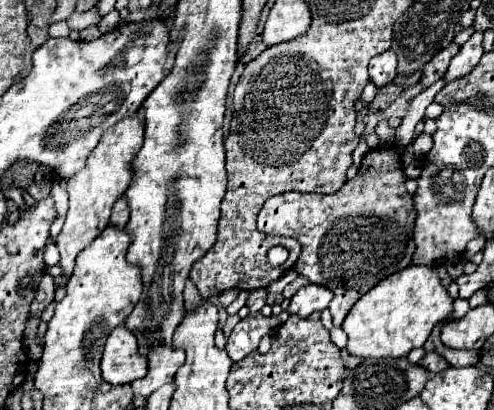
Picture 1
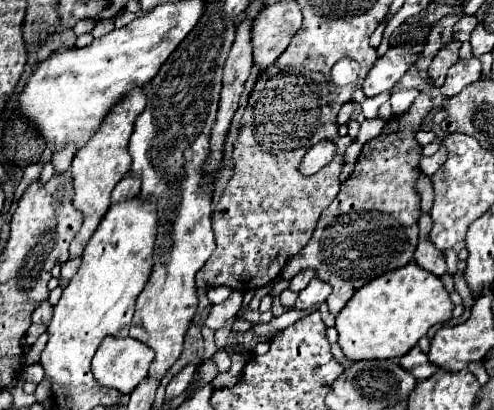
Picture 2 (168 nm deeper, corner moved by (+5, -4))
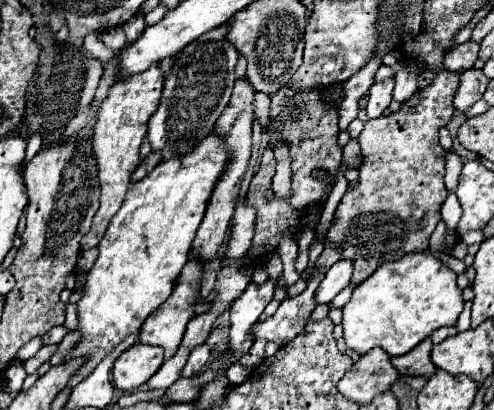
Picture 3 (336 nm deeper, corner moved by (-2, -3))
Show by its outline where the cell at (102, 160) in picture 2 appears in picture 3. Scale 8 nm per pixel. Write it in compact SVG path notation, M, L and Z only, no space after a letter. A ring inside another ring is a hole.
M152 64L146 72L130 76L126 80L116 80L108 90L106 100L100 104L98 124L94 128L94 152L96 152L96 160L98 160L98 178L100 178L102 196L100 196L100 208L94 216L92 228L80 242L82 250L98 246L112 216L122 206L122 200L128 192L130 176L136 170L136 166L140 164L138 150L140 150L142 138L148 132L148 120L160 104L162 86L164 86L164 74L160 70L160 64Z

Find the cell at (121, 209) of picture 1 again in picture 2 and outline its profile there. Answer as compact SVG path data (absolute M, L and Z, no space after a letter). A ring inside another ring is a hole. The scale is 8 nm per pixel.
M125 177L125 179L121 179L119 185L113 189L111 203L125 201L125 199L135 199L135 197L139 195L139 189L141 189L141 185L137 185L137 181L133 181L133 177Z

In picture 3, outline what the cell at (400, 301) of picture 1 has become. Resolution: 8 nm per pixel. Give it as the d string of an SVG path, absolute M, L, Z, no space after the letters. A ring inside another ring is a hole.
M416 252L394 262L384 262L372 276L356 286L352 300L344 306L344 340L358 354L374 346L384 348L390 356L402 356L442 326L456 326L464 308L462 290L452 272L436 254Z

